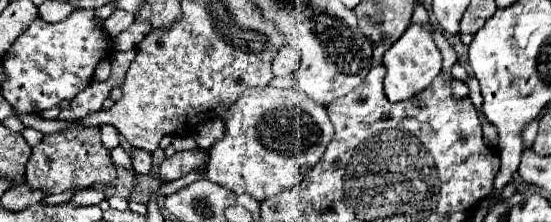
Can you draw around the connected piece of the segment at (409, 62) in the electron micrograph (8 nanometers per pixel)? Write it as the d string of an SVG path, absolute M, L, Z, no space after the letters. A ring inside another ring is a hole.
M411 25L403 37L385 53L383 57L383 65L387 69L387 77L385 77L385 95L391 103L399 103L405 101L409 97L413 97L415 93L423 91L425 87L431 85L431 81L441 73L441 53L433 41L431 31L423 29L421 25Z

